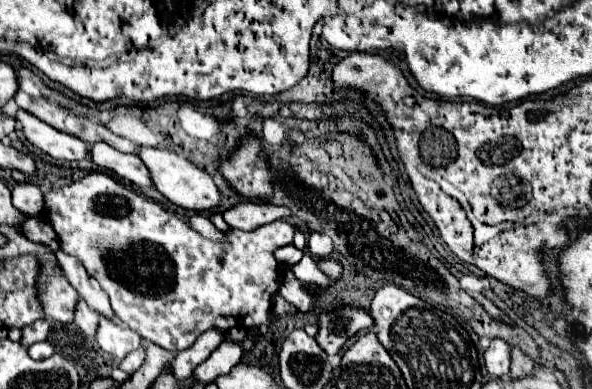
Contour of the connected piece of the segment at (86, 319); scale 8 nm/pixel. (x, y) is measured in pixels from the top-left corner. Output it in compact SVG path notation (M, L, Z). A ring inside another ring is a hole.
M80 300L78 308L76 308L76 316L74 316L74 324L78 326L78 330L88 336L88 338L96 338L96 330L98 330L98 314L92 312L84 300Z

